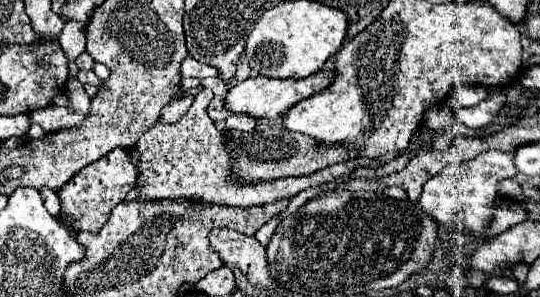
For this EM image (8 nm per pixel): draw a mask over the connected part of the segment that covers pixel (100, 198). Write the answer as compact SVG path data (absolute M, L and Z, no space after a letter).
M112 149L106 157L100 157L98 161L86 165L78 175L74 175L60 191L60 203L62 203L62 217L66 225L72 225L78 233L98 233L102 225L106 225L110 211L122 203L128 195L128 191L134 187L138 179L136 167L130 163L130 155L126 149Z

